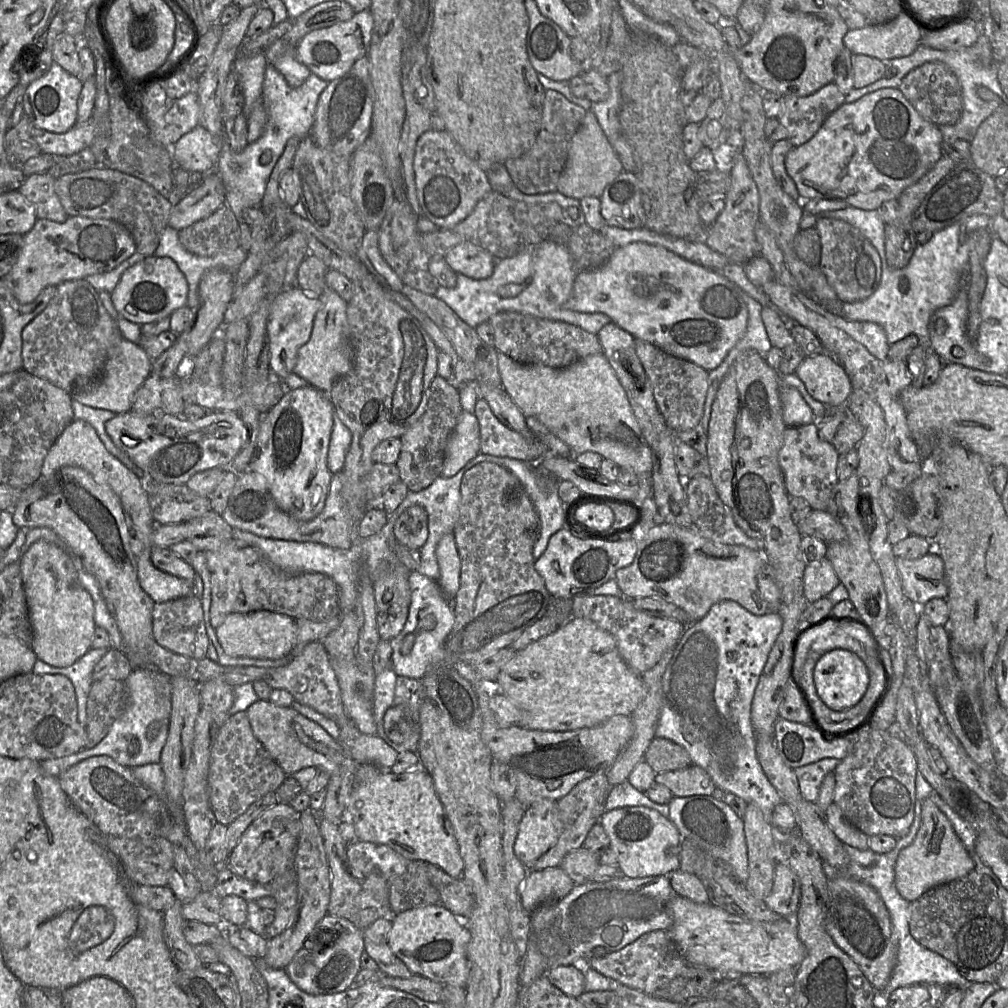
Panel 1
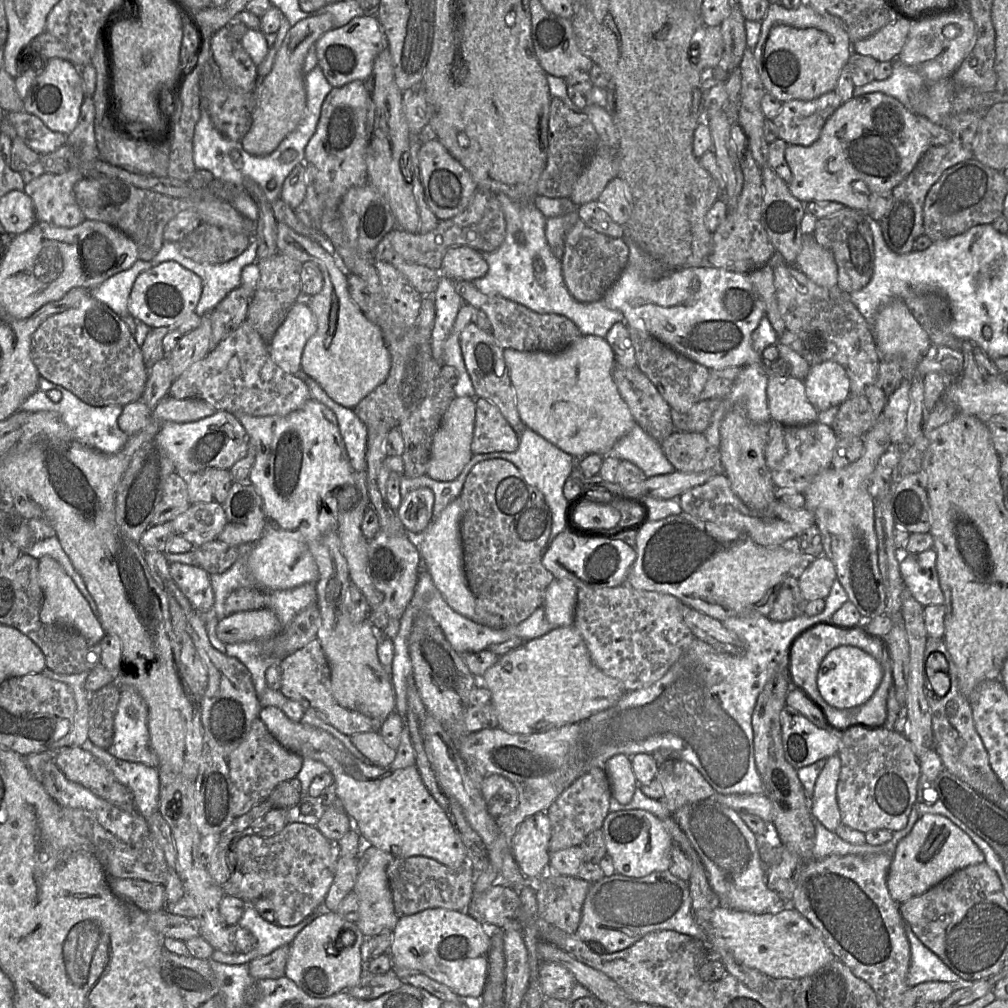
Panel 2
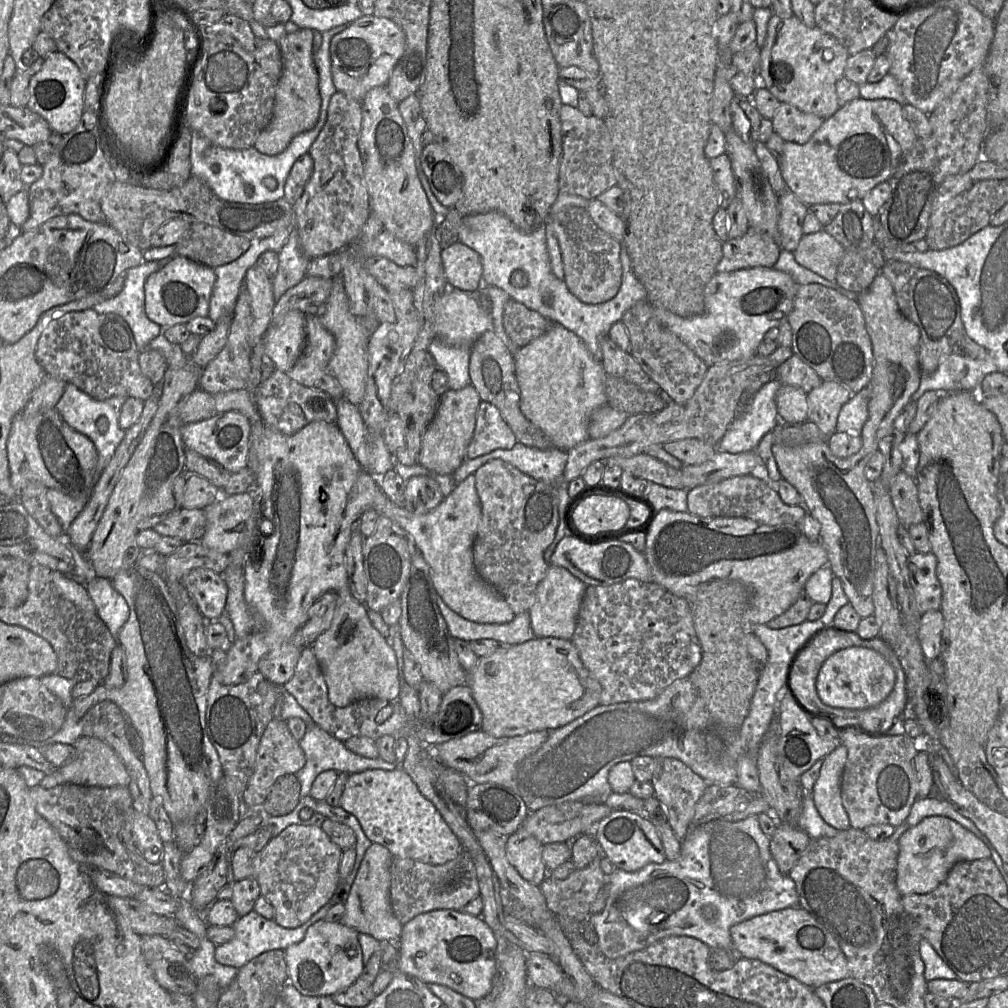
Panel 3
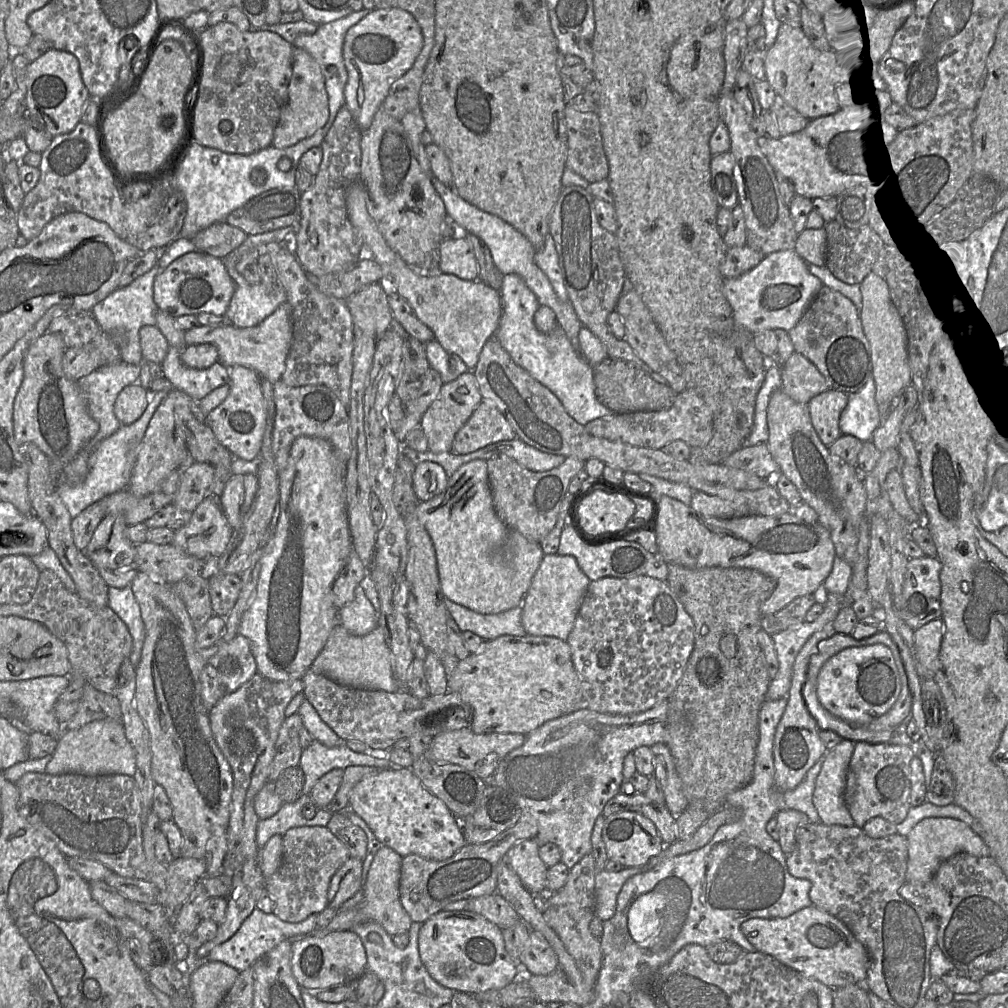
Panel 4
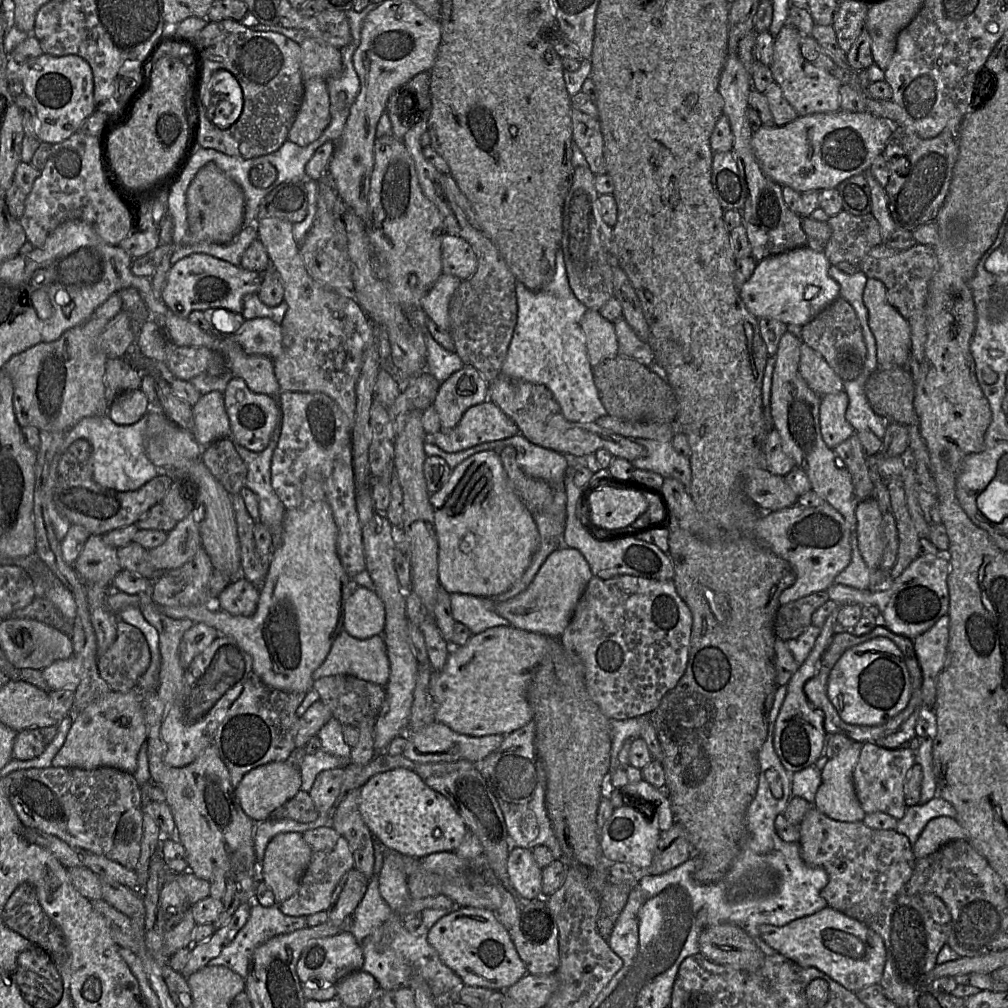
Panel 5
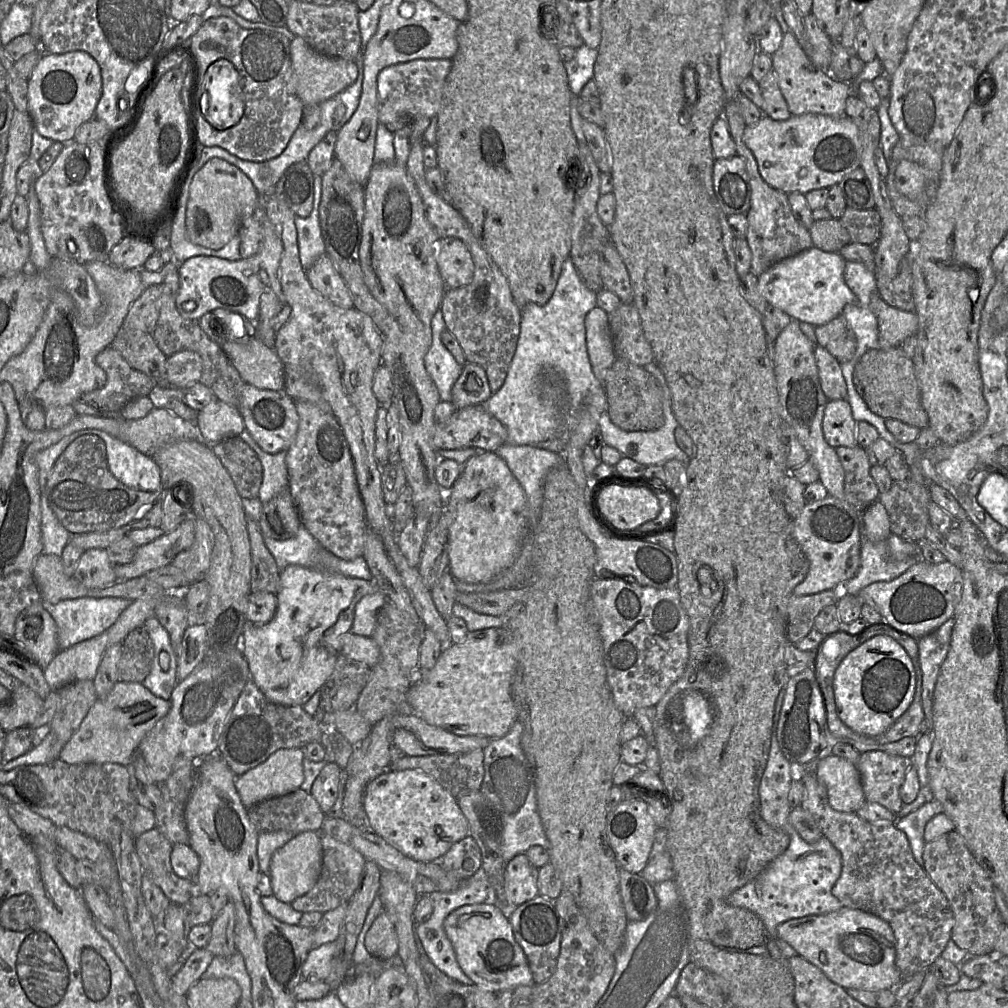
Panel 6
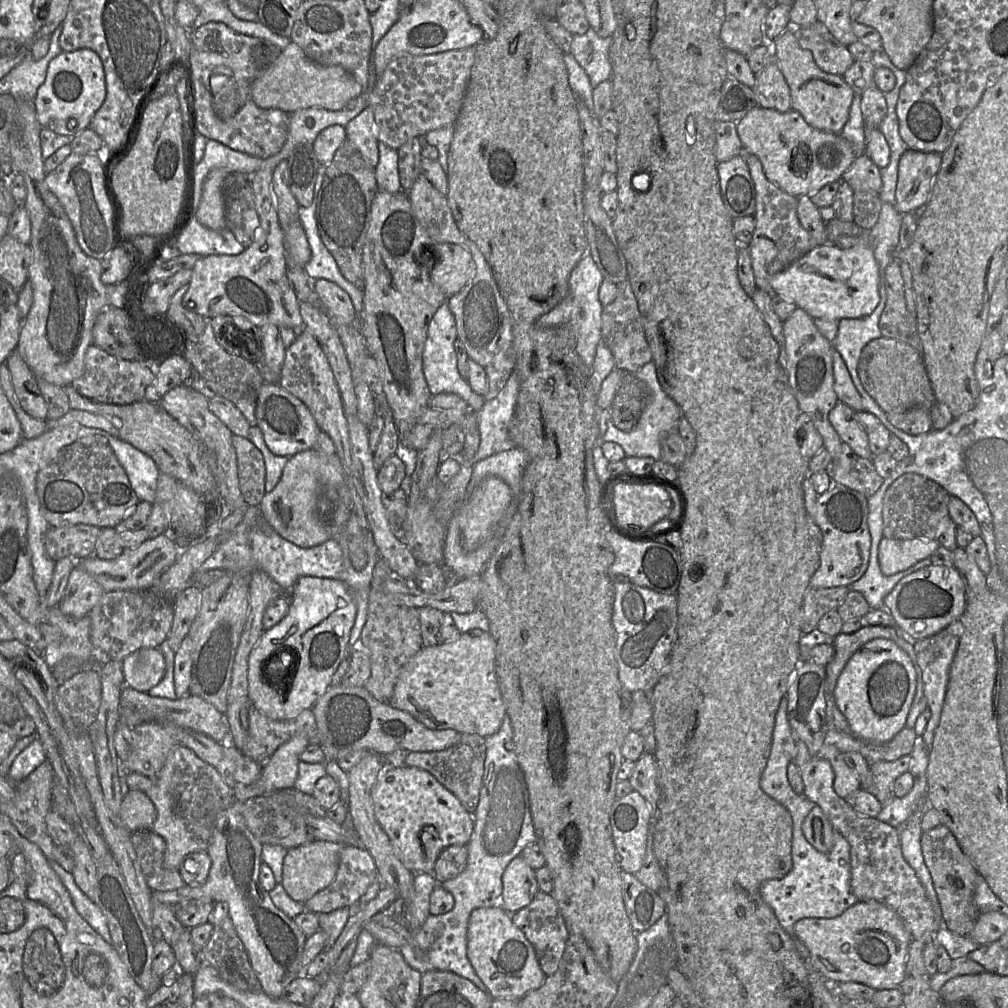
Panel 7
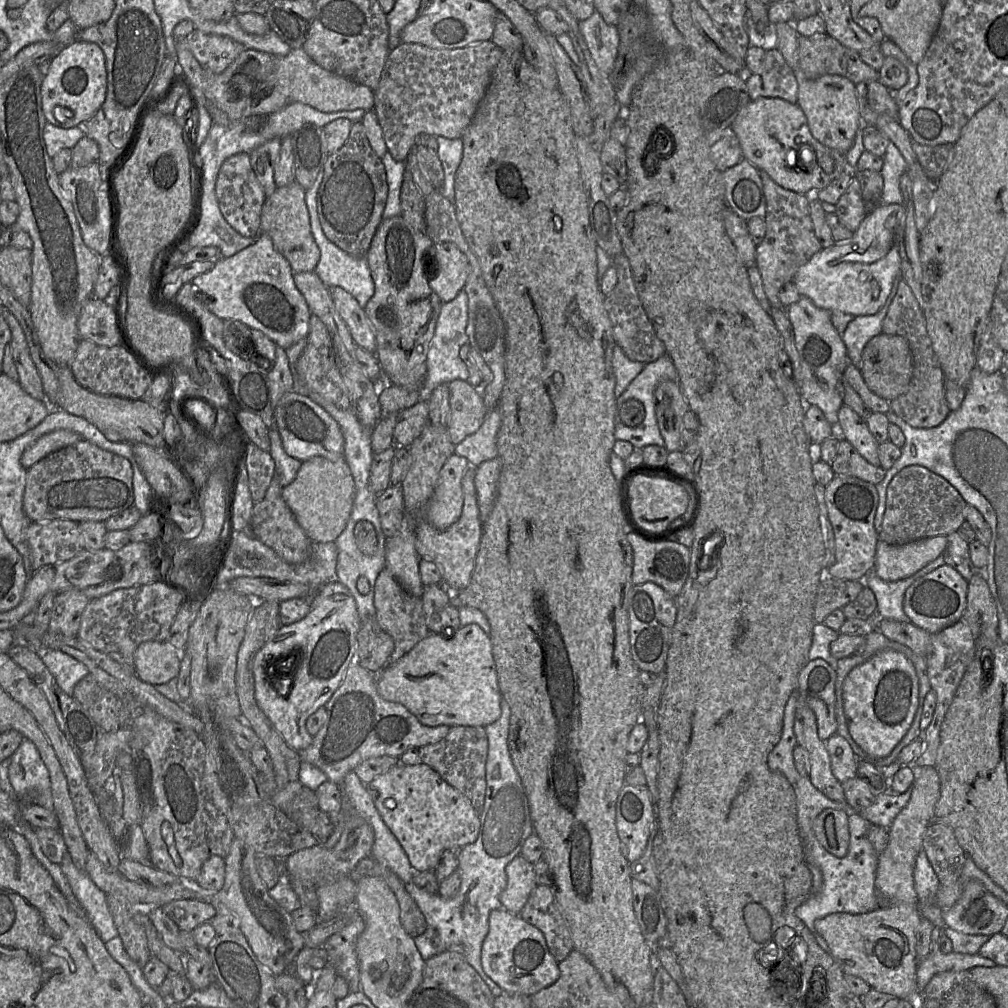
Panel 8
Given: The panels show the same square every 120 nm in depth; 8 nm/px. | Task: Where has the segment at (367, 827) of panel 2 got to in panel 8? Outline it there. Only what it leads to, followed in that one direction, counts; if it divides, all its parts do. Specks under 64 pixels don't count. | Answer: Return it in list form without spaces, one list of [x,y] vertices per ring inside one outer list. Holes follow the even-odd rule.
[[[424,763],[395,765],[369,784],[374,805],[405,851],[414,872],[435,870],[443,851],[460,850],[477,840],[480,816],[470,800]]]

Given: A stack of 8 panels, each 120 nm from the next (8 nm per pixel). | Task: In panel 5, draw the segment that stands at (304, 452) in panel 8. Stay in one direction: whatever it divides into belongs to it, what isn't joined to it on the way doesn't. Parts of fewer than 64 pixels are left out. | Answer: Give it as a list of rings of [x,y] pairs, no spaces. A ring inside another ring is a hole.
[[[233,376],[224,392],[224,406],[230,422],[230,438],[248,450],[263,451],[270,440],[271,434],[280,421],[280,406],[275,397],[252,392],[245,381]]]

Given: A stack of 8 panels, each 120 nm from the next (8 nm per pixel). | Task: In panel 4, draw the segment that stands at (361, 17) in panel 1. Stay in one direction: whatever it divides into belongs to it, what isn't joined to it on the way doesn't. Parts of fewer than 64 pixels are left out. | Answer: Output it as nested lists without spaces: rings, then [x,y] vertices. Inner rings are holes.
[[[400,8],[374,9],[348,30],[343,46],[348,72],[344,89],[345,106],[361,131],[371,125],[392,84],[411,69],[423,43],[424,38],[418,22],[411,13]]]

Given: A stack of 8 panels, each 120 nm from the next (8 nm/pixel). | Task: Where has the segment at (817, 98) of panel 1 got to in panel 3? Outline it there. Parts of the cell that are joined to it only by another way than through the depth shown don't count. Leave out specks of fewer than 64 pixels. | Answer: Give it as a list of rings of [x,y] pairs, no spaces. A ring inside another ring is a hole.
[[[781,102],[771,119],[774,131],[785,141],[805,144],[825,119]]]

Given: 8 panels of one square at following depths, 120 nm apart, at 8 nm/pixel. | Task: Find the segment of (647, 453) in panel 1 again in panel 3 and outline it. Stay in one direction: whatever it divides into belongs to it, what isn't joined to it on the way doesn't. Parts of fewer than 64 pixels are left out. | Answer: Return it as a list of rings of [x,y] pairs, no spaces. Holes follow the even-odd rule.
[[[553,324],[547,332],[528,345],[514,350],[515,374],[520,388],[520,409],[551,441],[553,448],[569,451],[590,439],[589,423],[593,412],[607,404],[606,372],[585,343],[561,324]]]

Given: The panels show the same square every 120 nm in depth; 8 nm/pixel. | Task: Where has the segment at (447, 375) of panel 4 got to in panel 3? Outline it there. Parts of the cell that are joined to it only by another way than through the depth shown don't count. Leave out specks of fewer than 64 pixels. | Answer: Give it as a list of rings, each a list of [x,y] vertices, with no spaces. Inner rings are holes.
[[[435,337],[428,352],[433,356],[437,369],[444,370],[449,377],[449,388],[460,390],[471,384],[469,375],[470,349],[454,347]]]

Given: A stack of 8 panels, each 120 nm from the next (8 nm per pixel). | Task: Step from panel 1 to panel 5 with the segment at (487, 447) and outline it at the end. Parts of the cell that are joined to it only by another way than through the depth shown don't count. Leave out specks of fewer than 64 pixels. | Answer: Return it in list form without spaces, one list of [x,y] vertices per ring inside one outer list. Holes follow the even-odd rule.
[[[491,400],[470,407],[462,416],[459,423],[452,429],[440,429],[427,441],[432,441],[445,452],[454,453],[465,449],[497,440],[515,436],[519,430],[515,423]]]

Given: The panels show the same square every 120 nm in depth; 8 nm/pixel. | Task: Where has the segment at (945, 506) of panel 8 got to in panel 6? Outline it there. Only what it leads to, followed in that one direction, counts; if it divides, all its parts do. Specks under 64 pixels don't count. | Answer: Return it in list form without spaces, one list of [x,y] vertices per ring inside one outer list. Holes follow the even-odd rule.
[[[907,478],[893,482],[891,488],[879,496],[890,521],[891,532],[908,541],[925,538],[930,523],[928,505],[932,501],[928,482],[919,484]]]

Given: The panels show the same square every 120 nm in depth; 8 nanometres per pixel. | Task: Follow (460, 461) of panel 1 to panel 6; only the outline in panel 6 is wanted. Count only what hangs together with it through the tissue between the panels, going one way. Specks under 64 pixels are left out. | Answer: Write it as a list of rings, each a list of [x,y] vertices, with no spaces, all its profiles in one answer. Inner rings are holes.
[[[467,362],[452,387],[451,403],[456,409],[480,405],[492,395],[485,370]]]

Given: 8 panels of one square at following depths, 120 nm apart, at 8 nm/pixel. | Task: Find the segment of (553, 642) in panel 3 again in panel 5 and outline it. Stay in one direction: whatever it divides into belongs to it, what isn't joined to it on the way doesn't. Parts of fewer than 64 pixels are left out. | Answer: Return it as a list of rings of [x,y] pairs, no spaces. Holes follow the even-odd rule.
[[[511,625],[497,626],[487,629],[480,634],[472,635],[468,642],[463,646],[452,647],[443,669],[438,673],[434,673],[431,682],[430,692],[434,704],[435,721],[447,725],[454,732],[473,737],[481,737],[494,734],[508,735],[528,724],[533,719],[533,710],[527,699],[528,686],[534,670],[536,669],[544,655],[551,649],[552,639],[554,638],[550,638],[548,636],[535,632],[521,630]]]

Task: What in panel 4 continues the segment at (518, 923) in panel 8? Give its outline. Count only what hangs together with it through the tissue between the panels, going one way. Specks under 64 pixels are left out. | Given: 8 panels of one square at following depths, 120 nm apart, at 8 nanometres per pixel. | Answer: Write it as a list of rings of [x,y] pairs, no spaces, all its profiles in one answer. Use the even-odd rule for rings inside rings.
[[[441,910],[422,923],[418,938],[419,954],[430,976],[454,992],[477,994],[501,989],[523,974],[508,954],[502,930],[472,911]]]

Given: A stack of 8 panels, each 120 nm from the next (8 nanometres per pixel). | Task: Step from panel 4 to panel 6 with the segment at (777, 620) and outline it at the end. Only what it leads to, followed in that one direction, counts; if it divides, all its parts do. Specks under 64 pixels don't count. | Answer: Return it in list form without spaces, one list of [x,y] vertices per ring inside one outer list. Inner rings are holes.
[[[825,590],[816,594],[792,596],[787,605],[786,635],[791,645],[806,637],[814,627],[819,612],[829,605],[836,605],[841,592]]]

